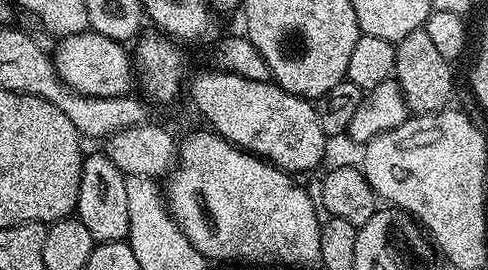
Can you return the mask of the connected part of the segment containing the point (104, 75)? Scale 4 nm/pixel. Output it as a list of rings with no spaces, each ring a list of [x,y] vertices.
[[[89,29],[67,35],[59,43],[62,44],[52,51],[54,68],[73,91],[87,97],[120,97],[131,94],[132,55],[123,44]]]

